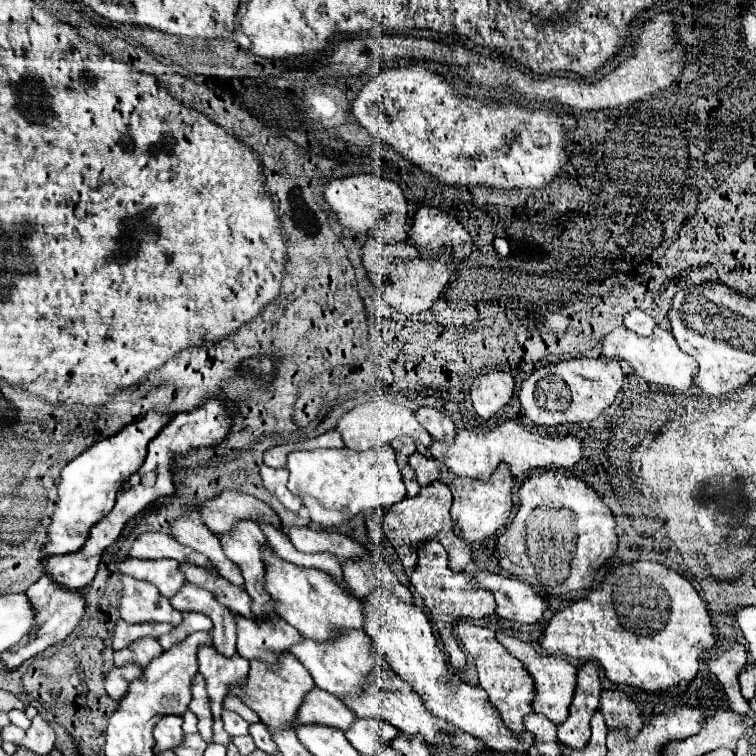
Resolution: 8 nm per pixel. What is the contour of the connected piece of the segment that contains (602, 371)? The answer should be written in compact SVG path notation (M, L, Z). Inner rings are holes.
M568 359L556 365L534 371L522 381L518 399L526 409L526 415L544 427L556 427L564 423L582 423L596 419L606 407L612 405L616 393L622 387L622 369L618 361L602 359Z

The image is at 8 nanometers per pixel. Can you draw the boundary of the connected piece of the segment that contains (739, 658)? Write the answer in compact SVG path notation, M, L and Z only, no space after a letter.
M734 645L728 651L724 651L716 661L706 661L710 671L720 679L720 683L724 685L730 709L738 715L748 715L752 717L752 709L750 703L742 697L740 693L740 683L738 683L738 675L742 673L742 669L748 663L748 655L746 649L742 645Z

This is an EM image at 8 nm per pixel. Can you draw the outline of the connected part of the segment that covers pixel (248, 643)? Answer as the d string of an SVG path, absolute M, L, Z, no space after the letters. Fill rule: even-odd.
M234 615L238 627L238 653L246 659L262 659L266 663L276 661L278 653L288 651L294 643L302 641L298 629L292 629L284 619L248 619Z

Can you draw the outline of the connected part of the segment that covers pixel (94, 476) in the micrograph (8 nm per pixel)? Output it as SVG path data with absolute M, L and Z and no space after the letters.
M148 413L144 419L126 425L120 433L96 441L90 449L80 453L62 469L58 485L58 503L52 515L52 523L48 527L48 543L42 549L46 557L66 555L78 551L84 545L92 525L96 525L104 515L112 511L118 489L128 481L132 473L140 469L146 457L148 443L162 431L166 423L166 415Z

